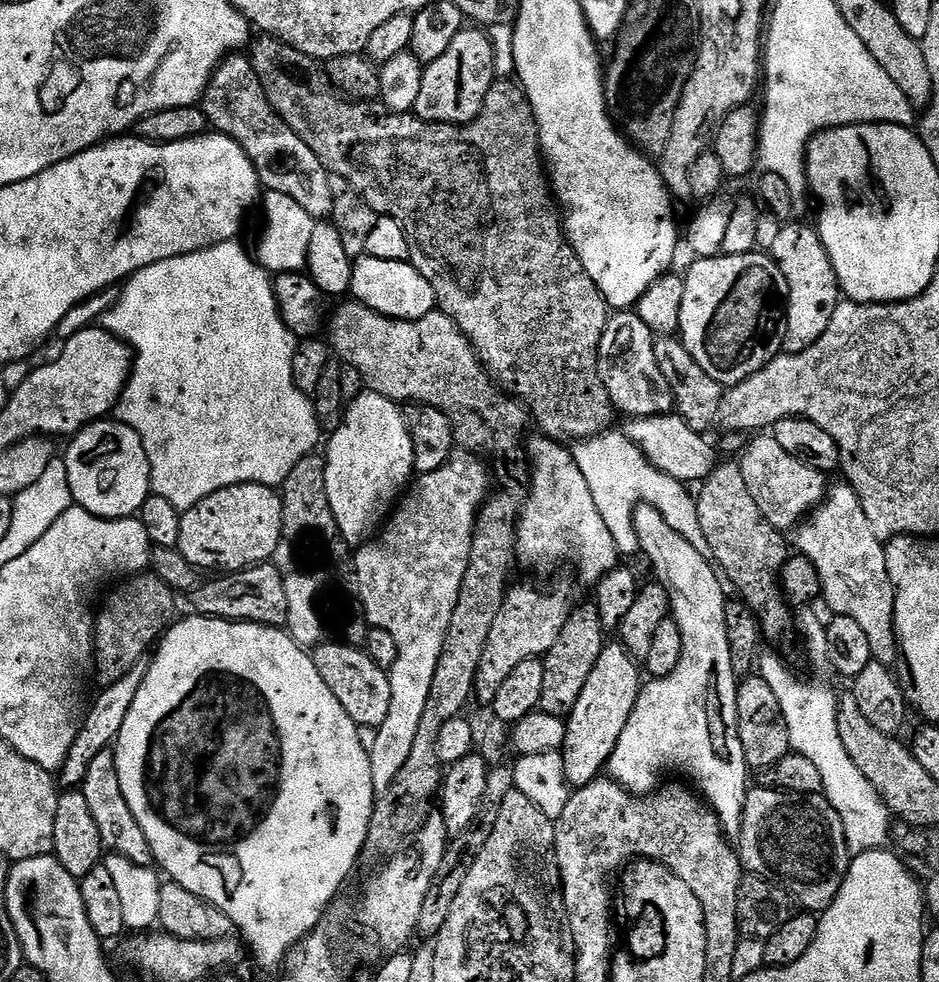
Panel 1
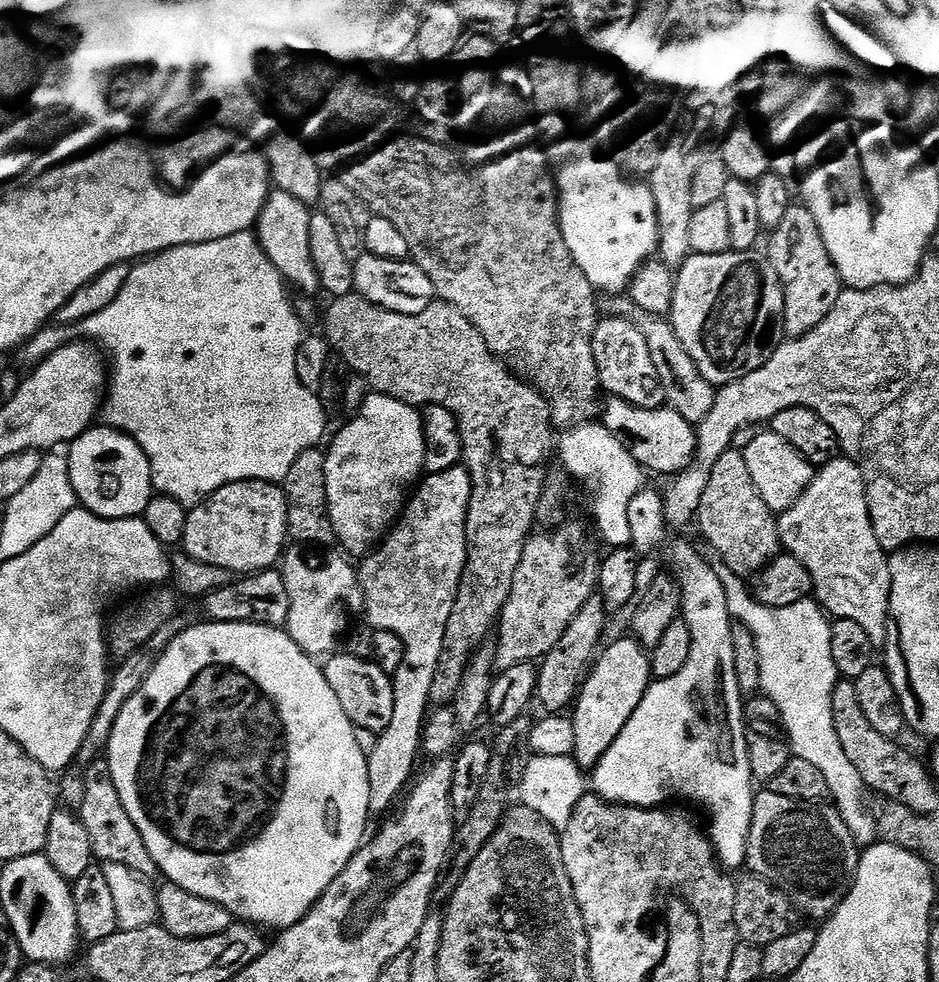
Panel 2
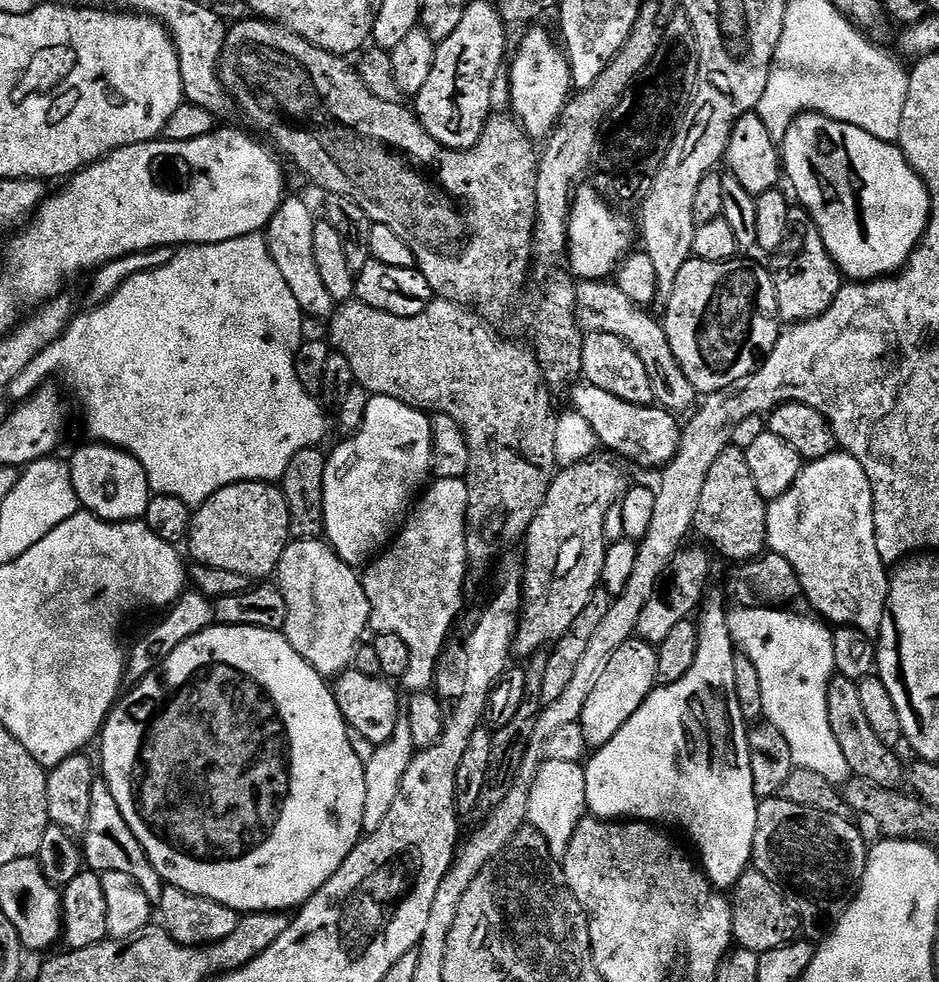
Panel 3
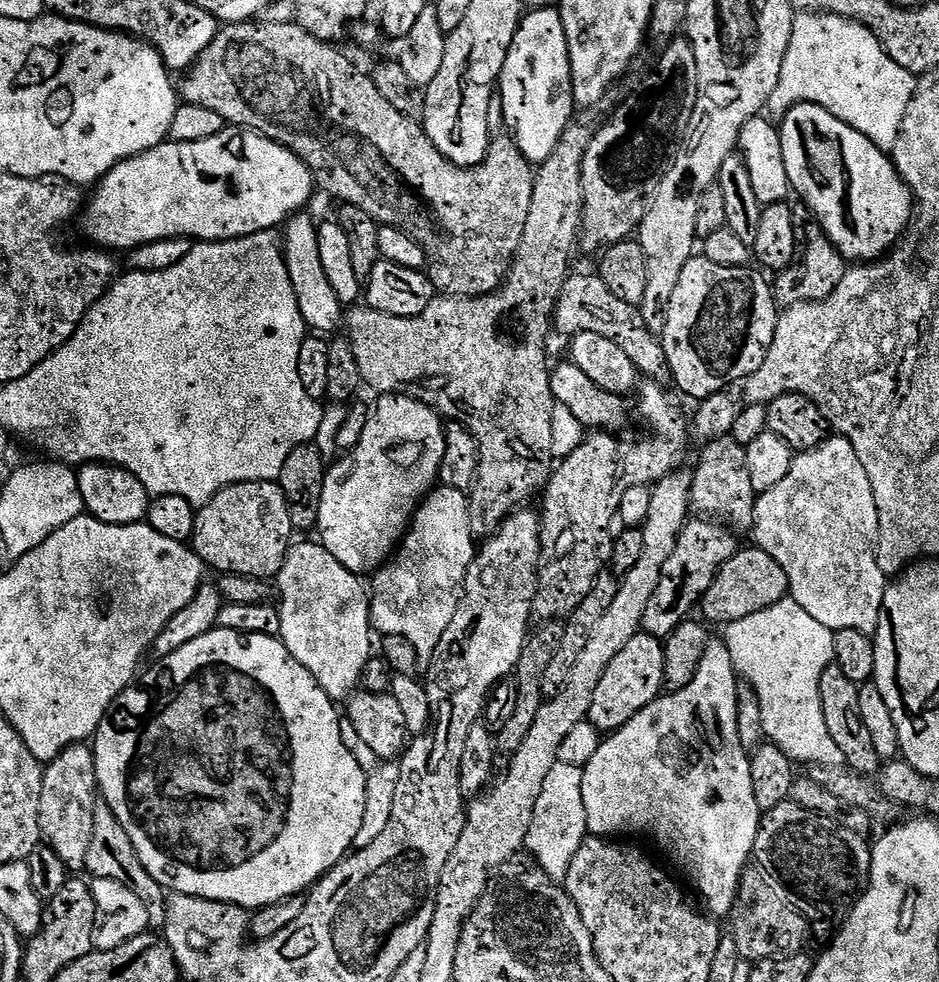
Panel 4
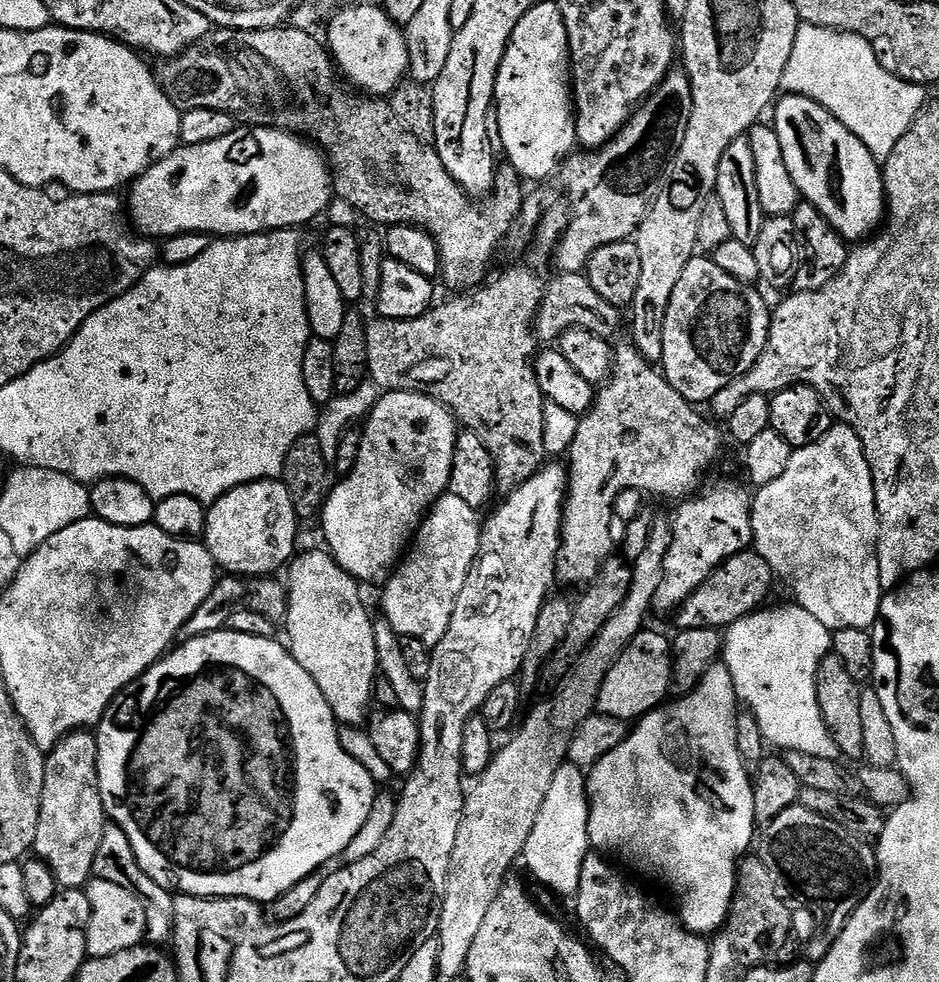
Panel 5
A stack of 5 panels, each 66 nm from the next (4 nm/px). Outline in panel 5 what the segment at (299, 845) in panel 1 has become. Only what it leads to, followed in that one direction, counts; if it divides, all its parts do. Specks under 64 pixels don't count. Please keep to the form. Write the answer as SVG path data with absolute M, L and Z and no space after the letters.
M231 630L211 632L173 647L151 668L144 671L135 684L128 685L104 713L98 725L98 778L107 819L130 838L138 866L173 894L185 896L241 896L257 902L277 900L290 886L302 882L311 872L331 865L331 860L343 857L346 846L354 842L354 834L362 830L378 795L372 772L360 760L355 760L340 741L341 729L322 690L298 666L291 651L279 639L254 638Z

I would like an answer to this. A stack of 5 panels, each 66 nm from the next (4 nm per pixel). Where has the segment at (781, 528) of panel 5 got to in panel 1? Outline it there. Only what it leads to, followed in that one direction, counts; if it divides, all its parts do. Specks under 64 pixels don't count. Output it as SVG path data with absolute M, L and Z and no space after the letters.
M839 482L827 489L826 495L822 503L799 525L798 531L795 533L796 546L794 548L797 553L806 558L810 558L810 562L814 562L814 566L818 570L818 578L820 579L820 590L822 593L823 603L828 603L829 613L838 616L849 616L854 618L854 622L858 622L858 626L862 626L862 631L866 634L866 639L870 642L870 650L873 657L883 657L883 652L893 651L896 644L896 627L892 625L894 622L894 598L896 597L896 590L892 587L892 579L888 573L886 566L886 554L884 553L885 545L876 537L874 530L870 530L870 522L866 519L866 510L862 510L862 502L858 502L858 494L852 489L852 485L847 482Z

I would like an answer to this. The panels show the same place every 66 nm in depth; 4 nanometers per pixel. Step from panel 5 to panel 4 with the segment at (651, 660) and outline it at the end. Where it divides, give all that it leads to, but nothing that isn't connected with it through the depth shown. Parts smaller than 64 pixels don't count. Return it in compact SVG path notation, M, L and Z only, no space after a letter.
M641 631L614 659L606 666L606 674L602 674L602 682L598 682L598 690L594 690L594 702L590 702L588 711L589 722L601 734L617 732L634 714L646 710L650 702L654 702L665 691L664 671L666 658L661 637L651 636L649 632Z

